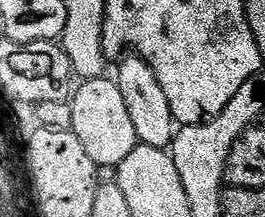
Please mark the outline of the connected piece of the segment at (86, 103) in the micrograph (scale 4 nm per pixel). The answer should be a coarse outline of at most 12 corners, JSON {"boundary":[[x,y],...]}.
{"boundary":[[113,77],[69,99],[76,140],[100,168],[140,143]]}

